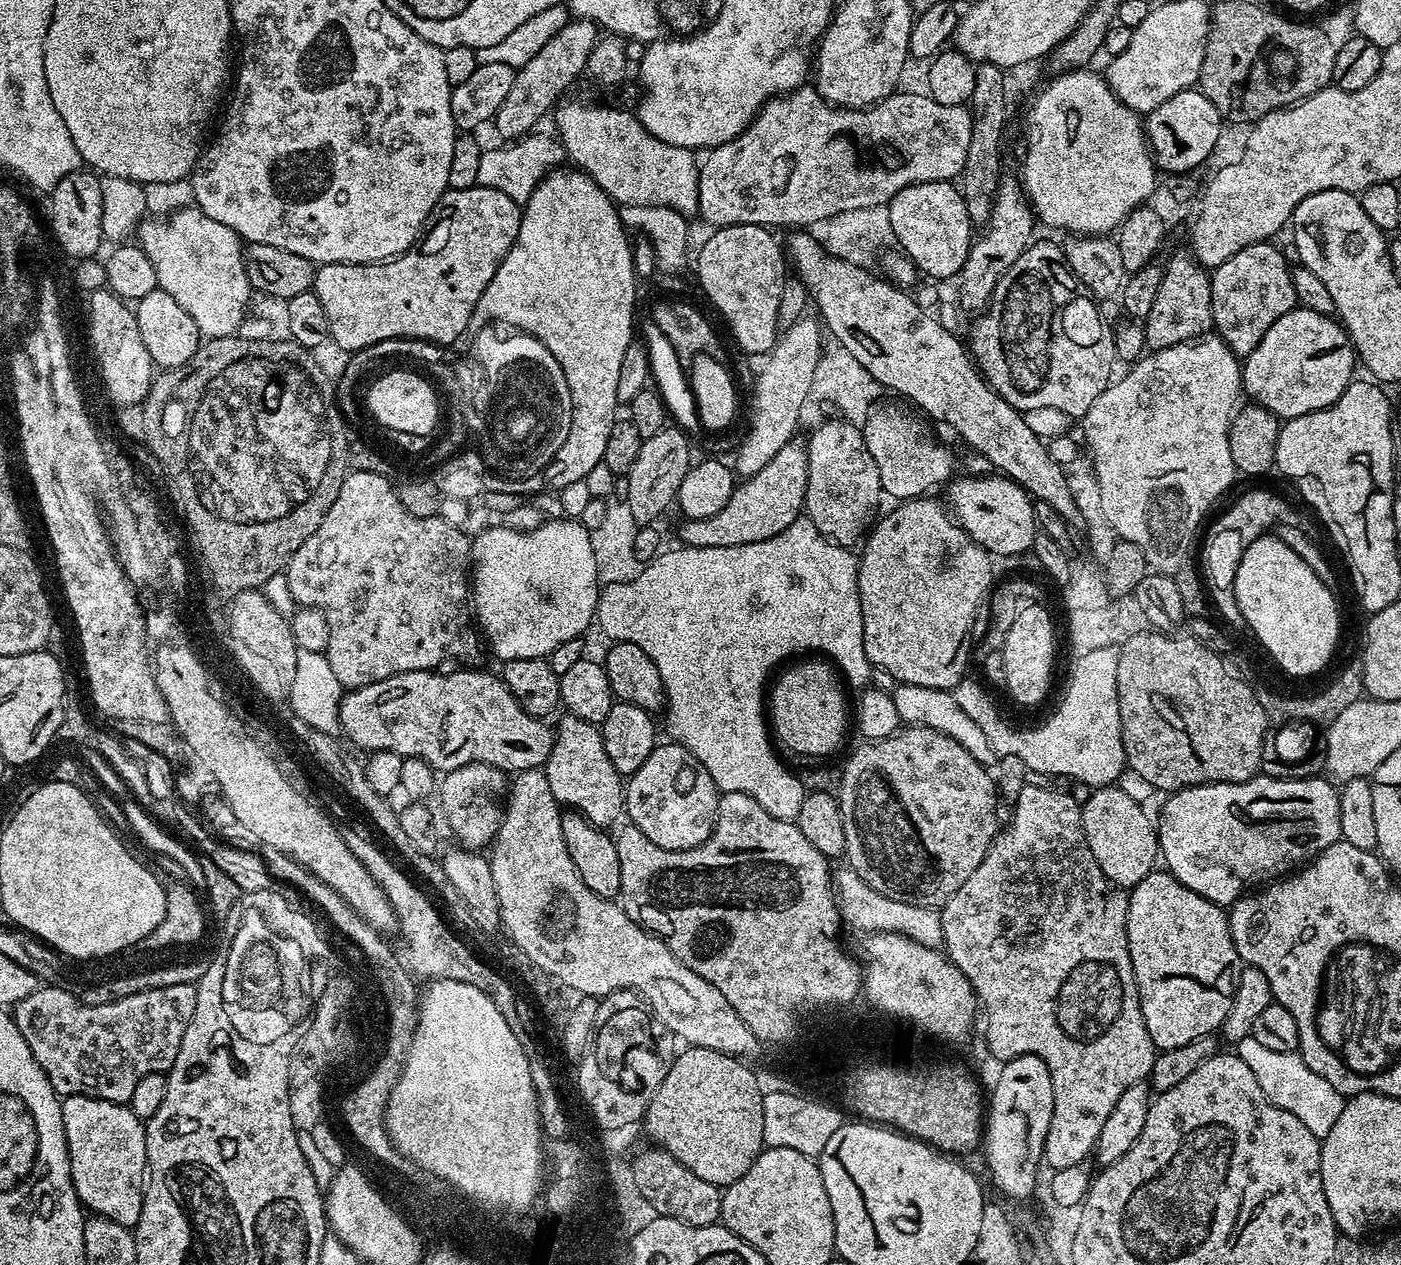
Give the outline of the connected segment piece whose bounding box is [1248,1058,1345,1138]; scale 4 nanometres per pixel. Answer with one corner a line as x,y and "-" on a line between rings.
1264,1058
1268,1060
1248,1060
1250,1070
1254,1070
1254,1078
1258,1078
1258,1086
1282,1110
1290,1110
1294,1118
1299,1118
1310,1130
1310,1134
1323,1138
1330,1134
1330,1126
1338,1122
1338,1114
1342,1114
1345,1097
1335,1092
1318,1074
1314,1074
1299,1058

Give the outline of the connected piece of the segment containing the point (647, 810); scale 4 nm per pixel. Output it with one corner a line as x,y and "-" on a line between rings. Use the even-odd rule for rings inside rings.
675,742
667,743
657,743
650,758
638,766
634,775
627,777
624,812
630,823
642,830
654,846
662,850
690,850
710,838
722,793
706,766
702,766
690,750

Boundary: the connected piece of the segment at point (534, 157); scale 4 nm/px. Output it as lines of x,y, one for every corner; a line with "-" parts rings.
533,130
515,142
505,143
504,148
484,148
481,162
478,166
478,185
481,188
502,190
502,194
510,194
518,205
525,205
530,194
538,186
545,174
565,163
566,153
563,144
551,131

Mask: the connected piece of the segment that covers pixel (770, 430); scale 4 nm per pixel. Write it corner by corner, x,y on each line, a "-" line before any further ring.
805,314
794,322
794,326
783,329
777,335
772,351
763,357
764,365
761,366
760,373
756,376
756,393
752,396
752,425
749,426
748,433
745,434
744,441
741,442
740,449
736,452
734,472
737,477
747,478
758,474
758,470
762,470
762,466
766,466
770,462
770,458
774,458
774,454
778,454
778,450
793,443
795,436
792,435
798,432
798,410
801,409
807,391
810,390
814,368
818,366
822,355
820,332
822,333
821,321
815,315

